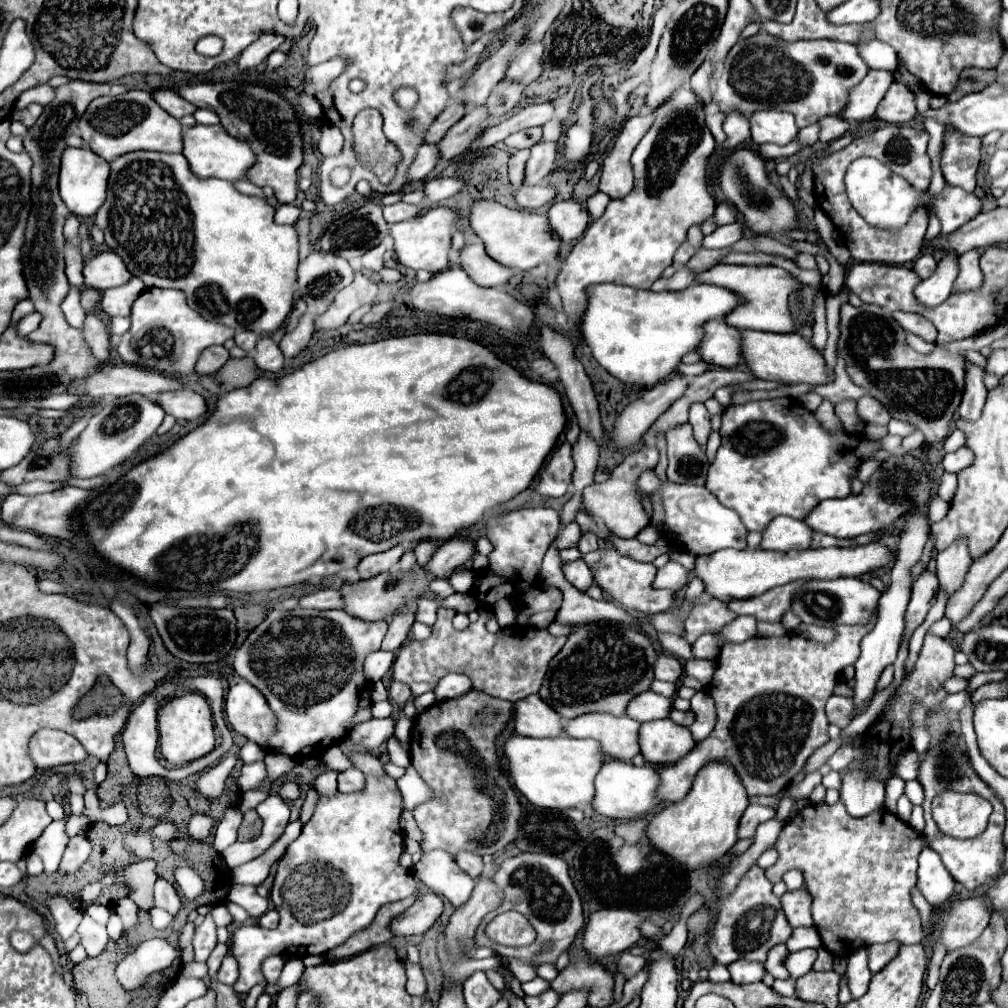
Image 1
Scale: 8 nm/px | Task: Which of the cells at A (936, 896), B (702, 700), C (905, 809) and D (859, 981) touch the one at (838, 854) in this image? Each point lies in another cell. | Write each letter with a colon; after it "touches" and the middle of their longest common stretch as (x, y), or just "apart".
A: touches (917, 865)
B: apart
C: touches (900, 819)
D: touches (857, 947)

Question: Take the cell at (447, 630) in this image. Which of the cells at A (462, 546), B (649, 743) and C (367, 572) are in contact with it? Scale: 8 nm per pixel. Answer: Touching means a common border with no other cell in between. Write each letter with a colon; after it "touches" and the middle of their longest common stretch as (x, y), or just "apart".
A: apart
B: apart
C: apart

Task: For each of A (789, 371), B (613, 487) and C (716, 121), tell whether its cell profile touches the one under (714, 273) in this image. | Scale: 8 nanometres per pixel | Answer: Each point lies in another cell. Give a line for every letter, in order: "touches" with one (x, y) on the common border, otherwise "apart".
A: touches (768, 331)
B: apart
C: apart

